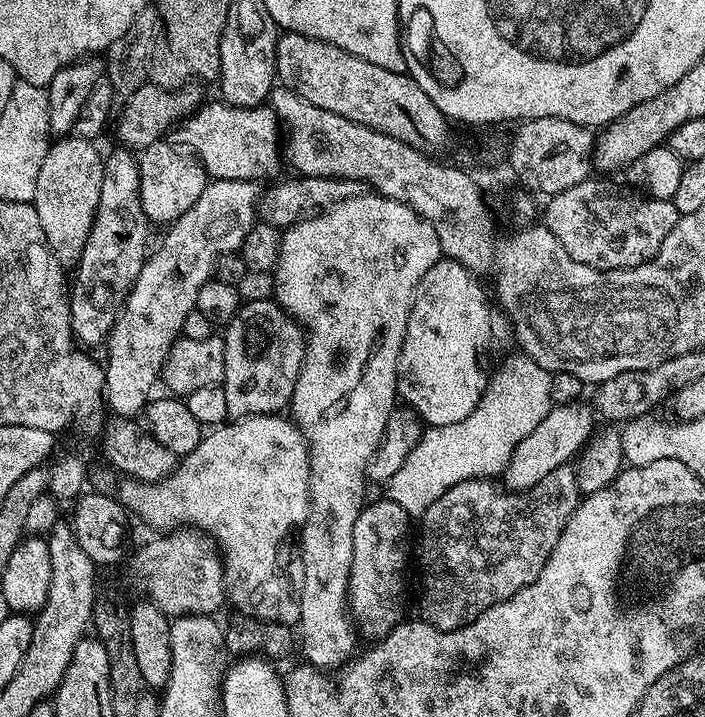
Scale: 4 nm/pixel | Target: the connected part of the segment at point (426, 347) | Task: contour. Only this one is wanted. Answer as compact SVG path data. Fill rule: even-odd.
M442 258L434 266L430 266L430 270L426 270L426 274L422 278L424 288L421 292L416 293L416 301L412 303L412 313L408 319L408 329L406 330L406 338L404 339L404 348L400 352L401 366L396 370L396 390L399 399L403 401L409 408L416 411L417 416L425 425L437 428L438 426L450 426L454 422L462 422L462 418L469 416L471 412L478 406L478 402L482 398L484 388L487 387L489 377L480 369L480 351L484 348L484 343L488 340L488 335L492 332L492 312L488 309L488 296L484 293L484 288L475 280L473 273L466 265L460 264L451 258Z

